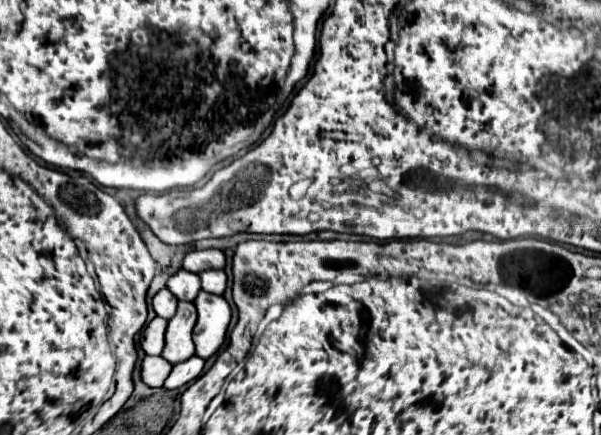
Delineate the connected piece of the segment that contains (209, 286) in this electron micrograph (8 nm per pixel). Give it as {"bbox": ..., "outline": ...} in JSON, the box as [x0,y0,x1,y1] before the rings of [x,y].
{"bbox":[199,271,227,295],"outline":[[[203,271],[199,273],[199,279],[201,279],[201,289],[213,295],[223,295],[227,287],[225,271]]]}

